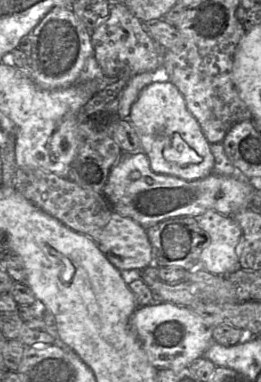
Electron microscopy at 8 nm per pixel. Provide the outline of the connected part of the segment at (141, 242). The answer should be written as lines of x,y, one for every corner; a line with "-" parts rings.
114,210
100,234
98,246
119,271
143,270
153,264
146,228

